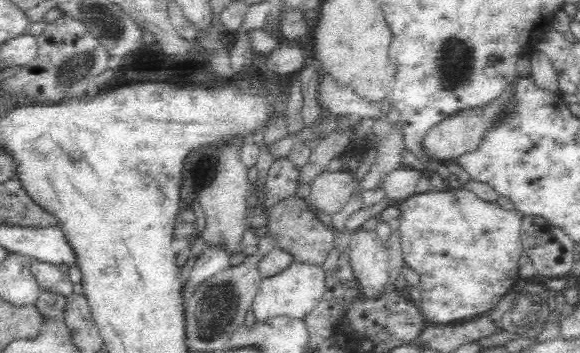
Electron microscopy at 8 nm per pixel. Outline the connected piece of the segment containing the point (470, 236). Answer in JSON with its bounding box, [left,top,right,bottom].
[398,188,524,325]

